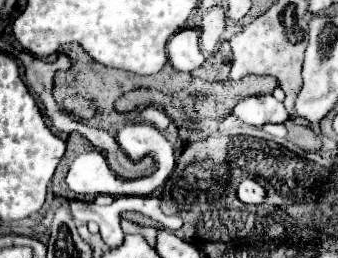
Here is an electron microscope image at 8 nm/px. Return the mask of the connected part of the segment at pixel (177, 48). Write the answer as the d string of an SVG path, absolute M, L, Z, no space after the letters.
M184 29L176 33L166 45L168 61L176 71L194 71L204 63L204 55L198 47L198 33L192 29Z

